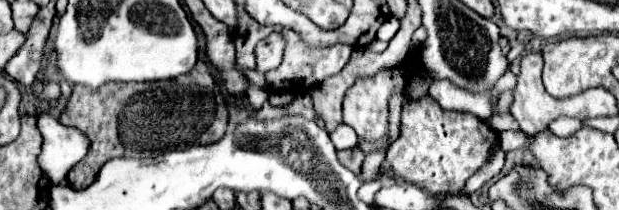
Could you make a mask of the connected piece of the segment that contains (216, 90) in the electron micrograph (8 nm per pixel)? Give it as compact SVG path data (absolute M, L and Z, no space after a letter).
M199 61L187 75L169 81L107 83L99 91L89 91L81 85L73 87L73 95L59 121L87 135L91 147L85 159L69 171L67 183L73 189L89 187L103 163L113 157L129 157L145 149L169 151L219 141L229 117L221 91L223 89L211 77L207 61Z

